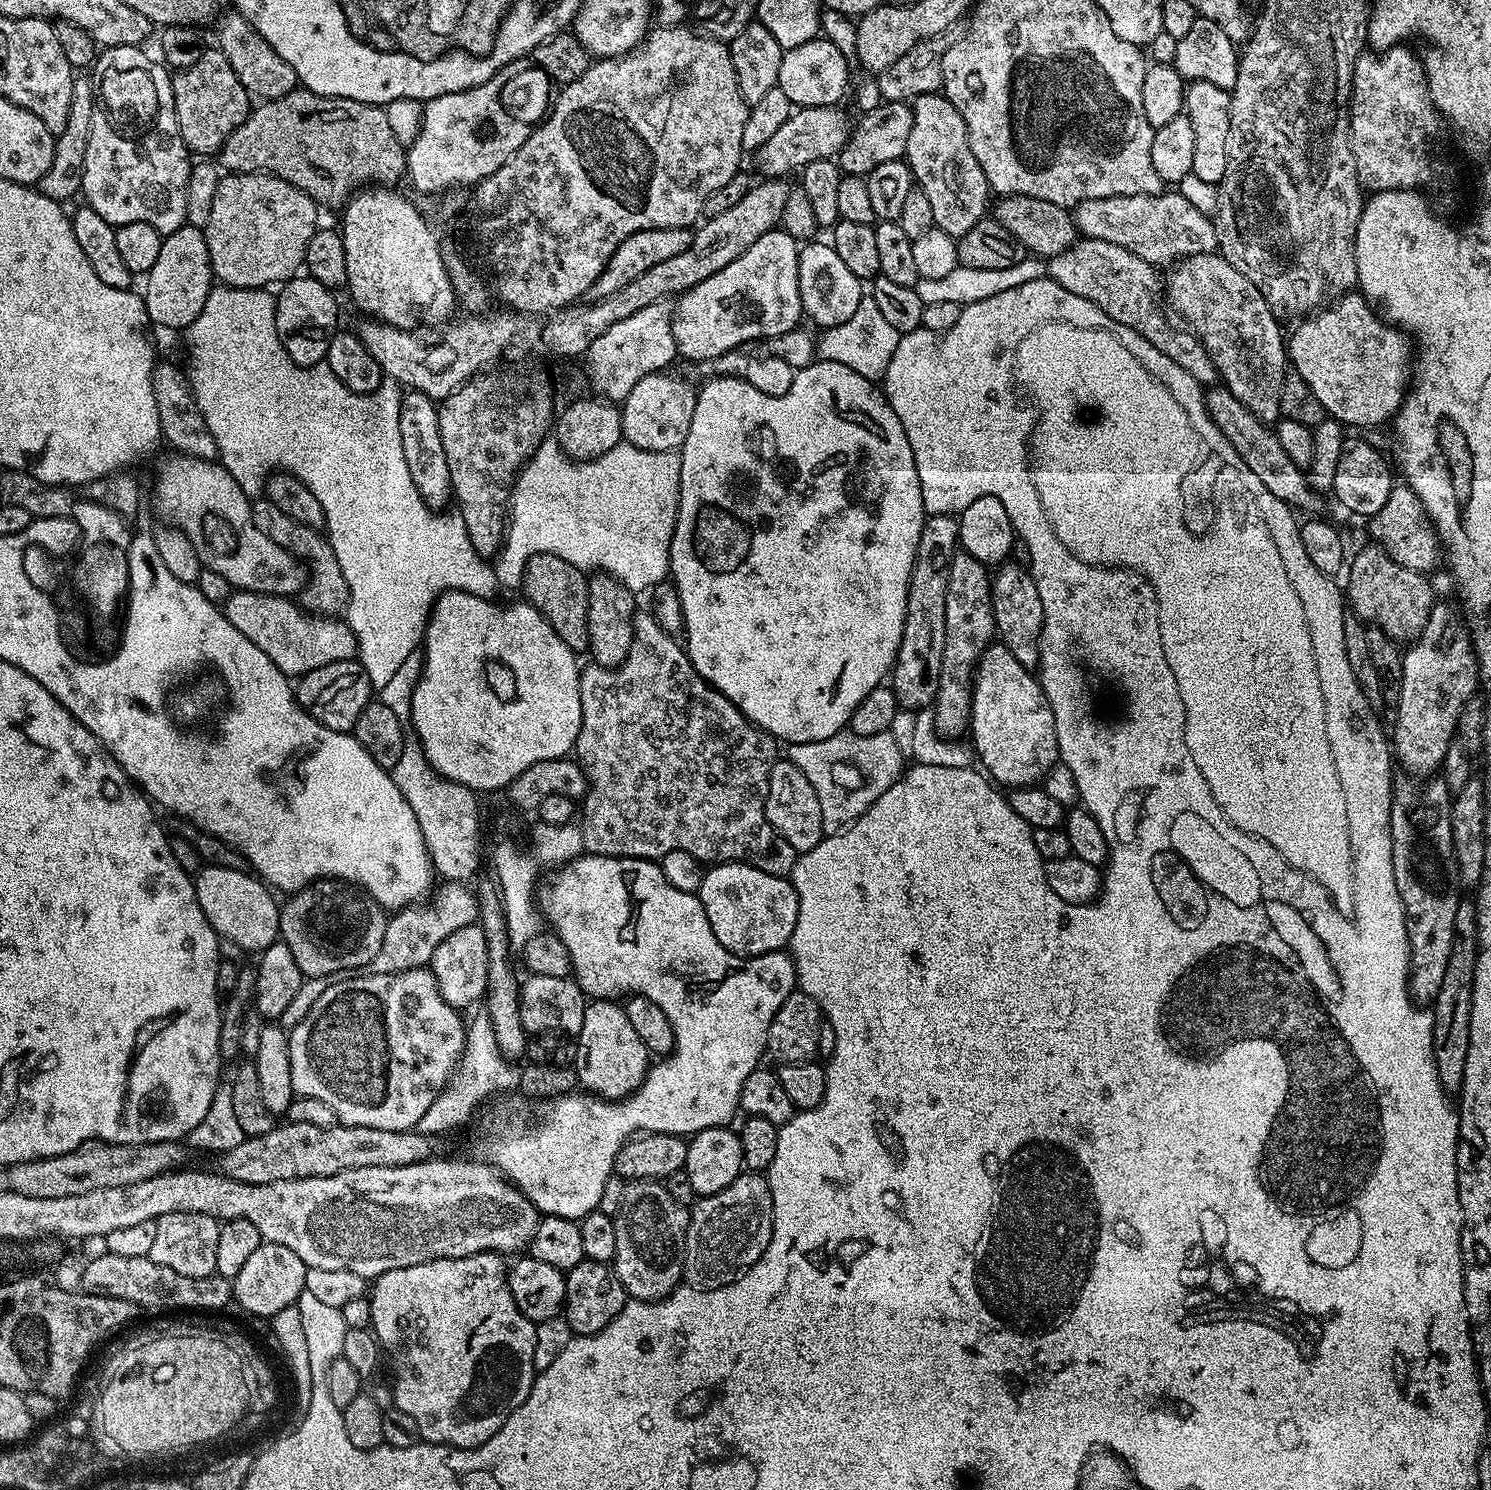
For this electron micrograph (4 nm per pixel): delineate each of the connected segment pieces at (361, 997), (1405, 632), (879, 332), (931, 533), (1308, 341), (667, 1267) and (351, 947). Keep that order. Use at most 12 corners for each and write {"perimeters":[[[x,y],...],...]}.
{"perimeters":[[[428,968],[329,983],[292,1091],[415,1129],[464,1052]],[[1368,542],[1346,568],[1347,607],[1397,642],[1419,638],[1431,579]],[[870,294],[818,336],[821,360],[883,381],[902,333]],[[955,515],[925,519],[890,673],[901,709],[931,709],[946,646]],[[1353,290],[1286,336],[1327,415],[1372,430],[1414,344]],[[629,1180],[614,1212],[616,1277],[633,1300],[684,1280],[685,1205]],[[312,881],[280,909],[305,976],[364,970],[386,909],[362,888]]]}

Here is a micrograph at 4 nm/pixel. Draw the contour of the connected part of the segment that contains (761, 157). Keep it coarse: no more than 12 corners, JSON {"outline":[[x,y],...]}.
{"outline":[[797,107],[755,153],[768,178],[839,157],[850,120]]}

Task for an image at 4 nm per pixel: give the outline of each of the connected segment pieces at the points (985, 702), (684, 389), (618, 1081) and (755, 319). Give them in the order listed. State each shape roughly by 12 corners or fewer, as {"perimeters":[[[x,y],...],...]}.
{"perimeters":[[[1004,644],[980,655],[971,747],[1005,789],[1060,759],[1039,679]],[[652,372],[622,401],[624,440],[674,452],[697,389]],[[587,1005],[579,1087],[604,1100],[639,1088],[650,1053],[623,1007]],[[767,232],[683,293],[677,353],[797,327],[801,245]]]}

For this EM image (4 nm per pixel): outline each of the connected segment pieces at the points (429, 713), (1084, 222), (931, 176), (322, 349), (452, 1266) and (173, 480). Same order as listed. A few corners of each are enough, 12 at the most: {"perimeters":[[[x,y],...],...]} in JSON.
{"perimeters":[[[444,592],[410,728],[470,791],[563,760],[581,665],[533,604]],[[1176,190],[1092,198],[1081,237],[1153,266],[1216,252],[1213,217]],[[940,92],[911,101],[904,156],[934,222],[985,219],[986,174]],[[297,274],[276,296],[276,337],[299,368],[327,357],[333,289]],[[505,1257],[386,1270],[370,1331],[425,1444],[526,1402],[536,1324]],[[176,454],[154,508],[233,589],[289,598],[309,569],[252,521],[224,465]]]}

